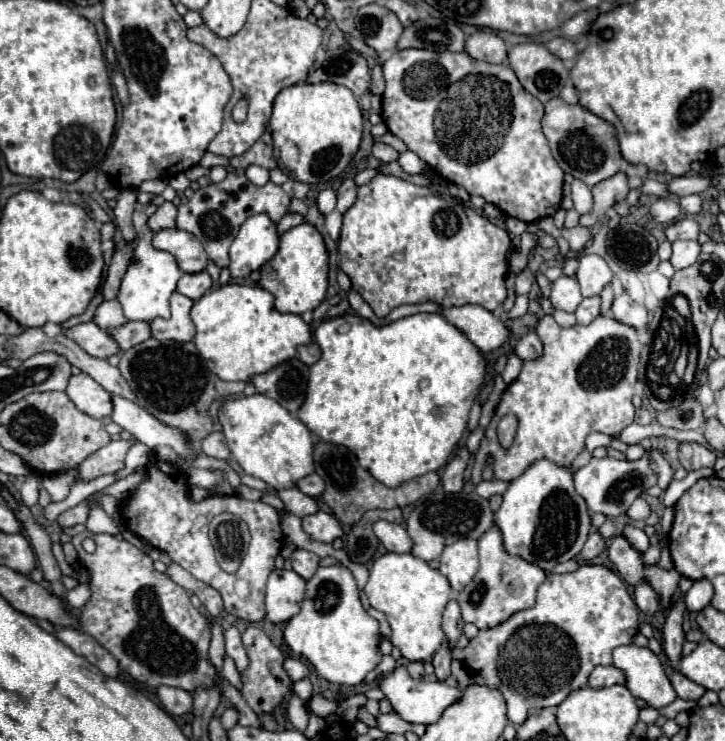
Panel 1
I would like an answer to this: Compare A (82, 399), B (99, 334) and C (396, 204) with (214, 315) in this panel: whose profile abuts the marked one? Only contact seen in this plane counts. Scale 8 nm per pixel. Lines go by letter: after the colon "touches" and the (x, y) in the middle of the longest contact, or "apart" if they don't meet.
A: apart
B: apart
C: apart

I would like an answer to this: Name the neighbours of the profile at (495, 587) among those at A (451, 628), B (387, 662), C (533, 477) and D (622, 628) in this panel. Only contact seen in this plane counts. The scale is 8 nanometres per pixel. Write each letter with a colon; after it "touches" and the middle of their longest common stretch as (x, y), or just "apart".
A: touches (459, 610)
B: apart
C: touches (516, 555)
D: touches (519, 610)

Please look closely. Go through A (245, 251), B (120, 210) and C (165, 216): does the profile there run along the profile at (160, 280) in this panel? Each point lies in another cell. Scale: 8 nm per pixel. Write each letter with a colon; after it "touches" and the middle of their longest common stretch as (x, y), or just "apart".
A: apart
B: touches (134, 230)
C: touches (147, 224)

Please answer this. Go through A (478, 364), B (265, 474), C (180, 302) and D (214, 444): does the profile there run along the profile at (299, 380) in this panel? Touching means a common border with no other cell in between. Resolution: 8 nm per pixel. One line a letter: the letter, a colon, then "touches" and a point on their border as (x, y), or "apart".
A: touches (305, 390)
B: touches (277, 402)
C: apart
D: apart

